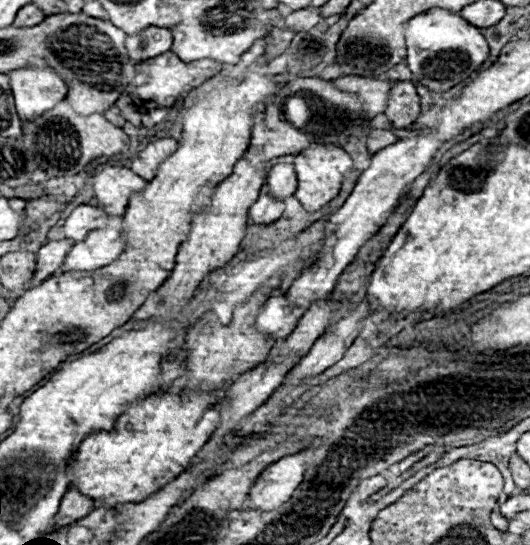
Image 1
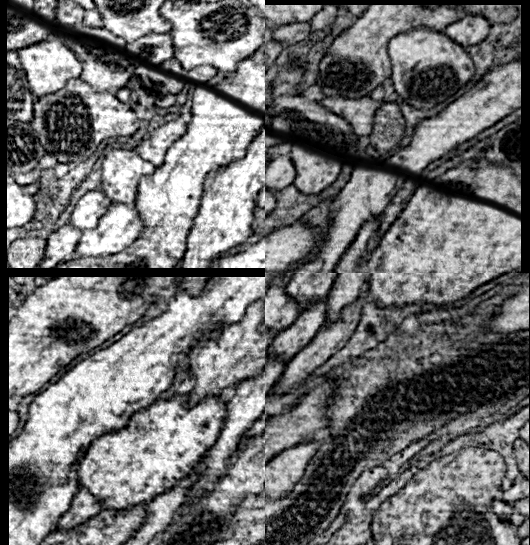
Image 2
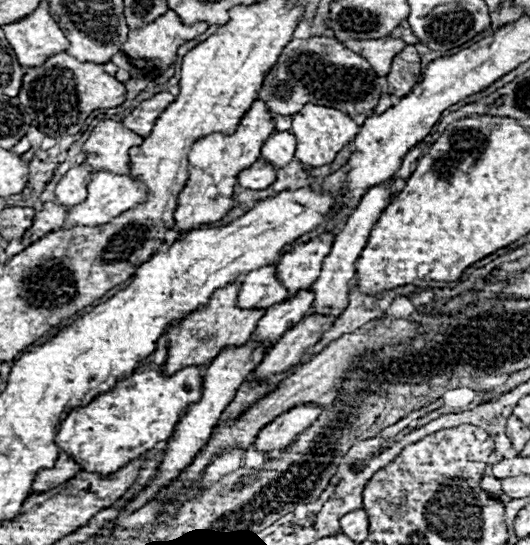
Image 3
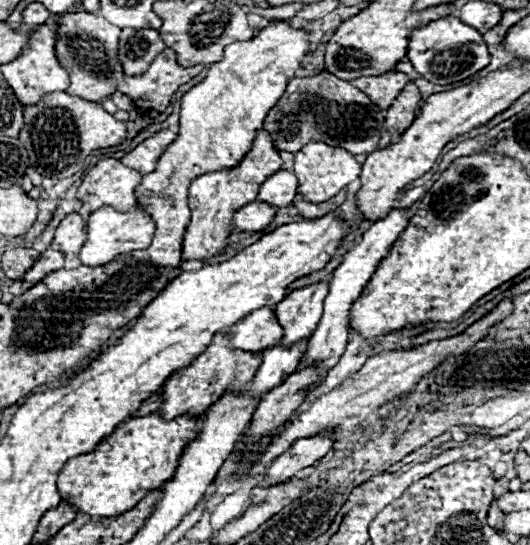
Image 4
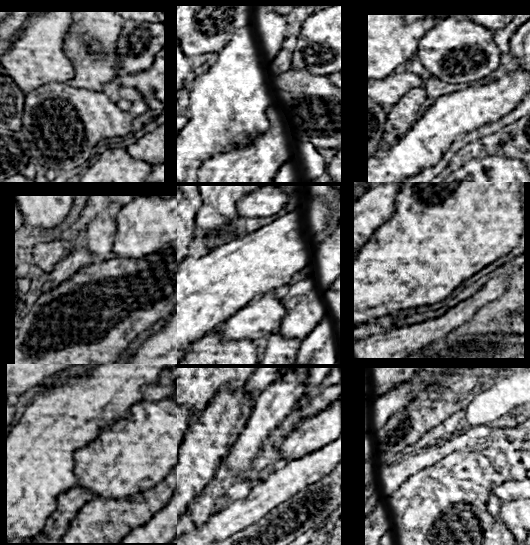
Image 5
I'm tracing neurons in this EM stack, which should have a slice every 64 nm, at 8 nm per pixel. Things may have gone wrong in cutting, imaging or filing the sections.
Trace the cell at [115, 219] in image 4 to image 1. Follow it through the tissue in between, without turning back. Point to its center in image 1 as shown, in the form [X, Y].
[99, 249]

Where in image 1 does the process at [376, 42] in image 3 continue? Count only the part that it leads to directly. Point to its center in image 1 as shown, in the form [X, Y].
[372, 93]

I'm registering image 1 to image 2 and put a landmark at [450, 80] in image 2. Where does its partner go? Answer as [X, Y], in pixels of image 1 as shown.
[465, 61]

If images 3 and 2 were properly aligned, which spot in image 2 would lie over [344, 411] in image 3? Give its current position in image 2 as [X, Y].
[351, 440]

